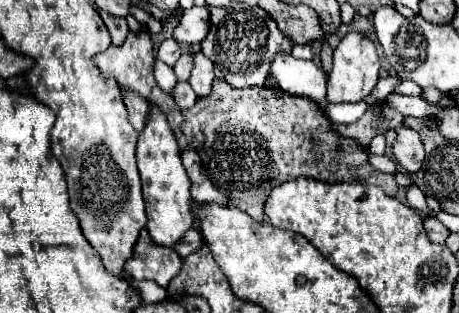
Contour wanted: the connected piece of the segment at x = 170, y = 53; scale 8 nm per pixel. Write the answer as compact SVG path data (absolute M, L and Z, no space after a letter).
M174 38L164 40L164 42L160 44L160 48L158 48L158 58L160 58L164 64L174 66L176 58L180 58L180 46L178 46L178 42L176 42Z

